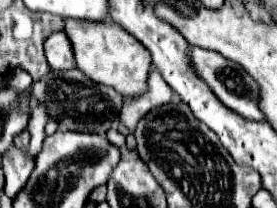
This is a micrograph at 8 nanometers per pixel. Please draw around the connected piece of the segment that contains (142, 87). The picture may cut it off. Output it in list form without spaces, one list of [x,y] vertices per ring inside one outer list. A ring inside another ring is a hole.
[[[64,19],[64,33],[68,35],[76,67],[86,73],[92,81],[100,81],[102,85],[114,87],[124,97],[134,97],[146,91],[146,79],[150,69],[150,53],[132,37],[124,33],[120,25],[112,21],[100,21],[100,25],[92,25],[92,21],[68,21]]]

